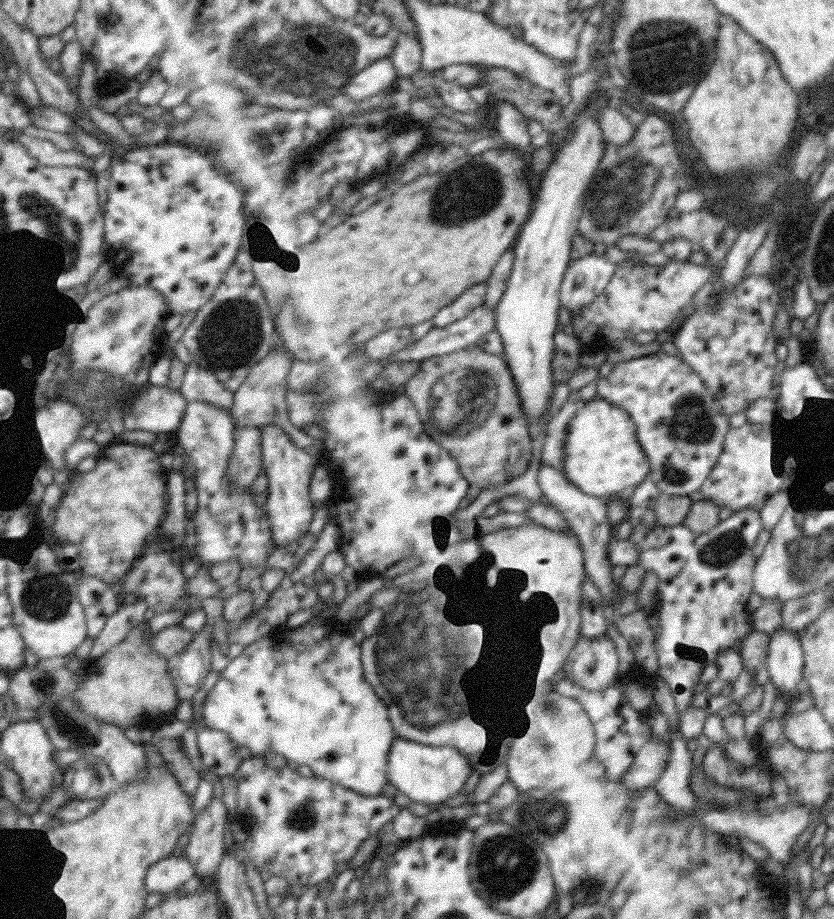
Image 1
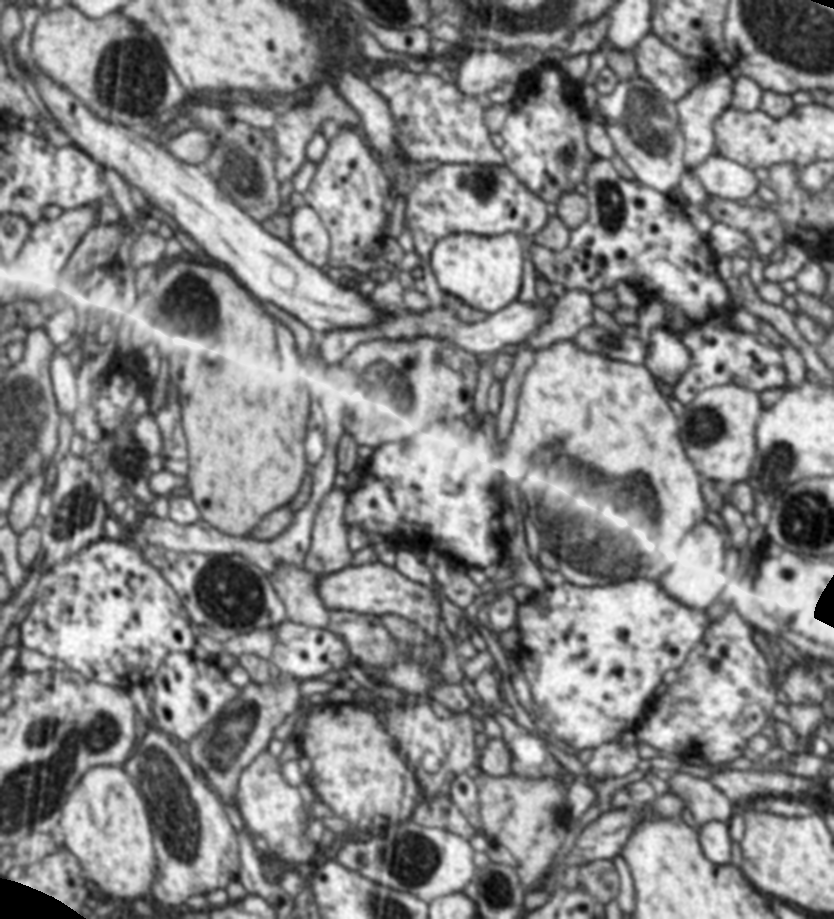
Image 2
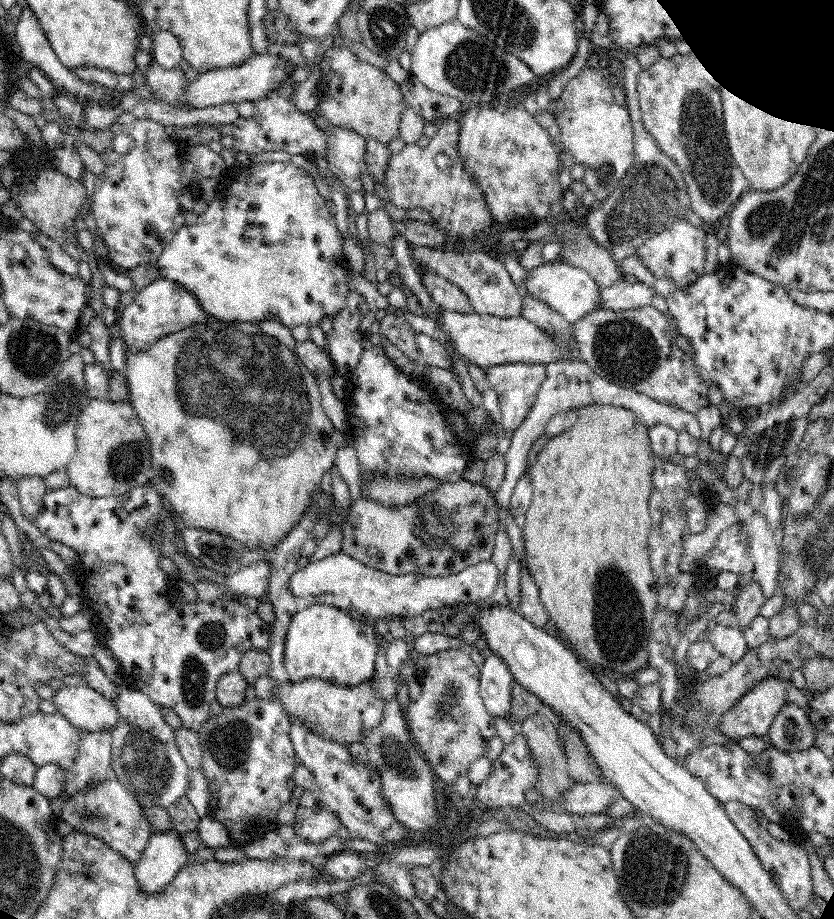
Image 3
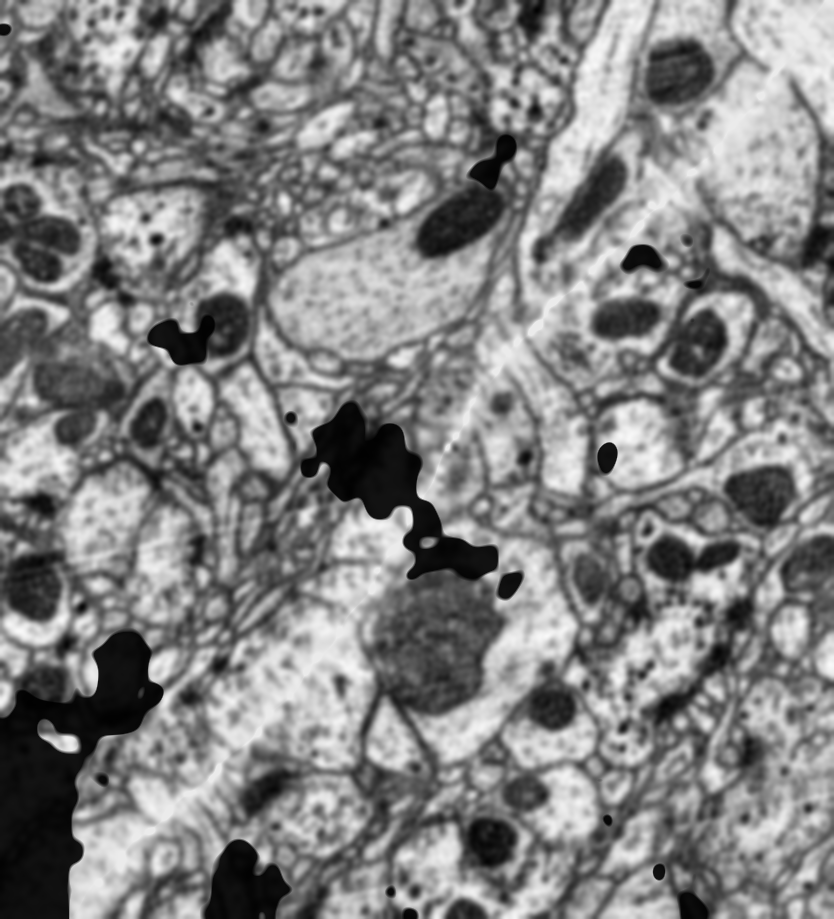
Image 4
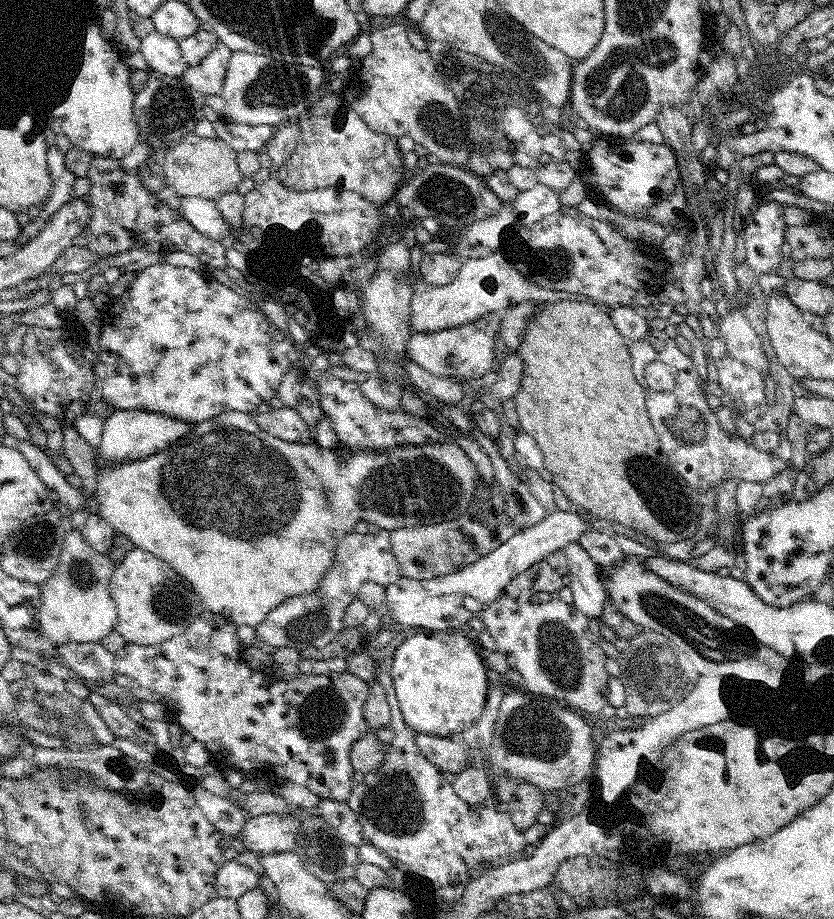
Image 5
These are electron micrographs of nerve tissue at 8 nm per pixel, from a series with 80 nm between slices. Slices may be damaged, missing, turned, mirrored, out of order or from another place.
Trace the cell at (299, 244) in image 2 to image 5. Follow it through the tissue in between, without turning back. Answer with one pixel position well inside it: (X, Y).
(587, 593)

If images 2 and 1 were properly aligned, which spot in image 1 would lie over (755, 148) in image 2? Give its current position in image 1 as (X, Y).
(821, 666)

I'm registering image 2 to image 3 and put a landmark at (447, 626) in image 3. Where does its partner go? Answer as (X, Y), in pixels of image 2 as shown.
(364, 294)

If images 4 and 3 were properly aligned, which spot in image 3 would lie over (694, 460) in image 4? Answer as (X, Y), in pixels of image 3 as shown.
(290, 700)

